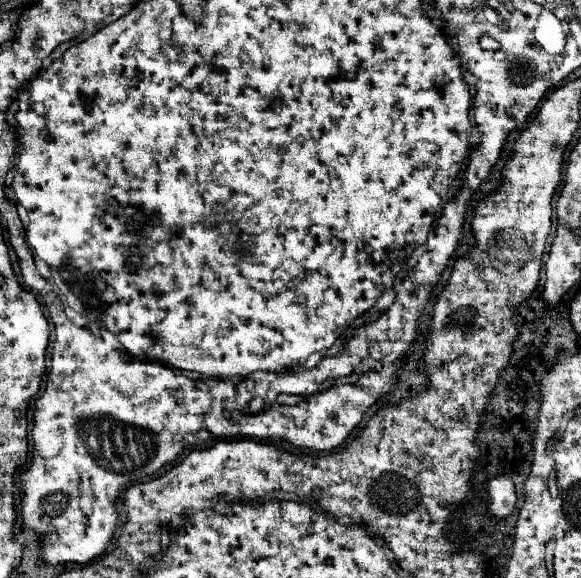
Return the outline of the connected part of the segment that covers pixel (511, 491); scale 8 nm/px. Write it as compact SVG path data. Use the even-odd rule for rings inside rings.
M501 475L501 477L491 479L487 483L487 493L491 497L491 501L489 501L489 515L491 517L501 519L501 517L507 517L515 509L517 495L515 495L515 485L509 477Z

